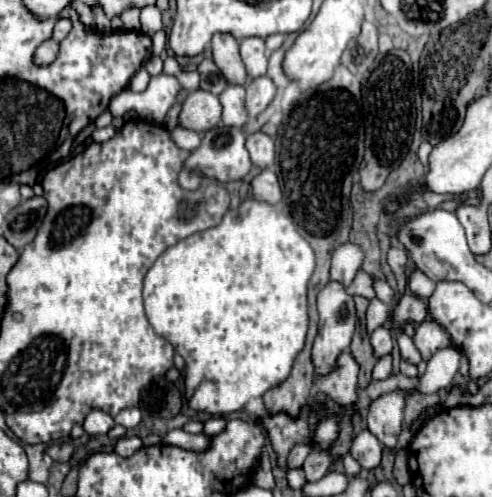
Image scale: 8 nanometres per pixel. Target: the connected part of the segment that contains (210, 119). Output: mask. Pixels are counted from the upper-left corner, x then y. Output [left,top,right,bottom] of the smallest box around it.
[180,90,222,132]

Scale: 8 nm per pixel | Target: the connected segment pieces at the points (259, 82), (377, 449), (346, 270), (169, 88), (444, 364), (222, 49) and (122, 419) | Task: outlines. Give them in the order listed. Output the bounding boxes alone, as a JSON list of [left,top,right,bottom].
[[246,76,276,118],[350,430,382,470],[330,242,364,286],[110,74,182,124],[416,347,460,394],[212,34,246,84],[114,408,140,428]]

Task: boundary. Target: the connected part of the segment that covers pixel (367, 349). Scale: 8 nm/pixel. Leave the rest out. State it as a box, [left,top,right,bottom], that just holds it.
[350,296,378,388]

